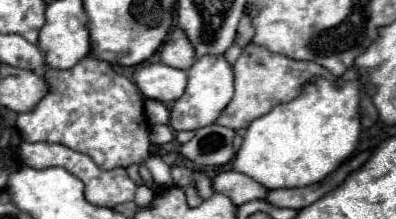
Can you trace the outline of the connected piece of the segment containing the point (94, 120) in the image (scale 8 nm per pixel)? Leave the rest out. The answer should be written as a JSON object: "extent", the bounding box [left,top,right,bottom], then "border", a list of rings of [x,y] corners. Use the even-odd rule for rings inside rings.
{"extent":[16,55,150,169],"border":[[[86,55],[72,69],[44,67],[42,75],[52,95],[42,97],[32,111],[18,113],[16,127],[22,141],[66,145],[88,155],[102,169],[128,167],[150,157],[150,125],[144,115],[144,97],[110,63]]]}

